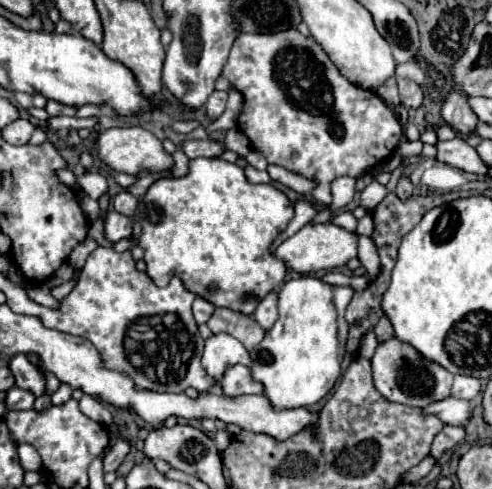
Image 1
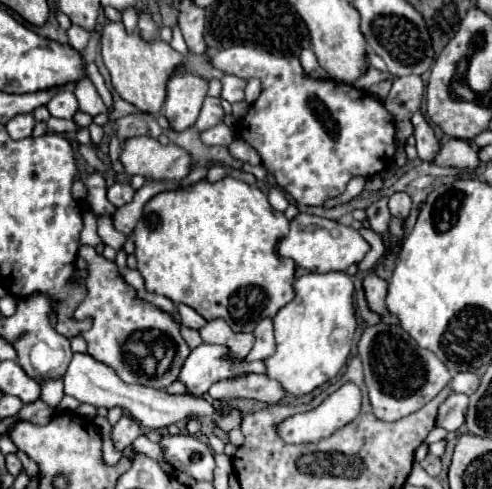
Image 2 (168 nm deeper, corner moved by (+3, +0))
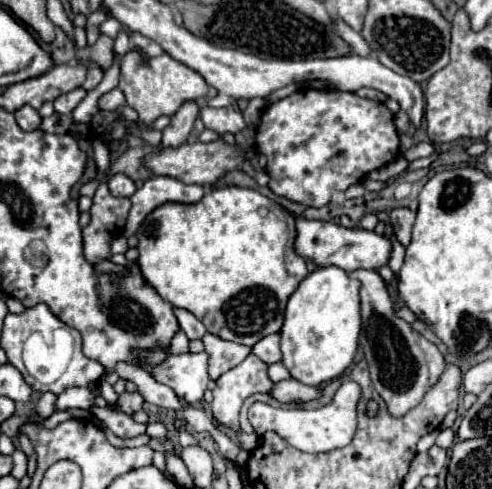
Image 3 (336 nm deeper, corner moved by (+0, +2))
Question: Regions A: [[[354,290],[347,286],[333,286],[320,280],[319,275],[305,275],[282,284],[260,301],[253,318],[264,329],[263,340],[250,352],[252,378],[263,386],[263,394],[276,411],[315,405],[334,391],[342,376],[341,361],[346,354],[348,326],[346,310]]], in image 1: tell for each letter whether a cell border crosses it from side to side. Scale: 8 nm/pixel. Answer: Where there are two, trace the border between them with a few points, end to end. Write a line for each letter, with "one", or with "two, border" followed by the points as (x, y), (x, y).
A: two, border (277, 291), (277, 317), (265, 332)

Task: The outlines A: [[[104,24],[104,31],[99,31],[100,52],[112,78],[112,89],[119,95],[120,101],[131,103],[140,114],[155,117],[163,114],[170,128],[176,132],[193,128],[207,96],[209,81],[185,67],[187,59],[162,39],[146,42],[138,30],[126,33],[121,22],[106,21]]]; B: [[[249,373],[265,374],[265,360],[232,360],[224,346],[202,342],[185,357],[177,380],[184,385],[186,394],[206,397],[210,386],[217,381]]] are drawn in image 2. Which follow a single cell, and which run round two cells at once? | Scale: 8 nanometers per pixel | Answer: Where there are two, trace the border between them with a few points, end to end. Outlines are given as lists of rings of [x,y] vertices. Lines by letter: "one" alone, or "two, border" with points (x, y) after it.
A: two, border (184, 67), (179, 67), (169, 77), (161, 113)
B: one

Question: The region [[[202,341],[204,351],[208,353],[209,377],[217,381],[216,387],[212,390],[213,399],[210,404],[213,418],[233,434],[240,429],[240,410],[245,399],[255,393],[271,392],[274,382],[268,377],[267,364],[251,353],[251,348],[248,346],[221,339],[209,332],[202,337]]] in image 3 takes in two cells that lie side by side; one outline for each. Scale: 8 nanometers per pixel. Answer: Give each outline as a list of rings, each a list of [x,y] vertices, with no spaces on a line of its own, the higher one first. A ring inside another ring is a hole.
[[[209,332],[202,337],[202,341],[204,351],[208,353],[208,371],[211,380],[219,379],[220,375],[239,365],[251,353],[248,346],[221,339]]]
[[[250,353],[239,365],[236,365],[233,369],[229,369],[229,371],[220,375],[216,381],[217,385],[212,390],[213,399],[210,404],[212,415],[219,424],[226,426],[231,434],[240,429],[240,410],[245,399],[255,393],[271,392],[274,383],[268,377],[267,364],[263,363],[263,361],[258,359],[253,353]]]

